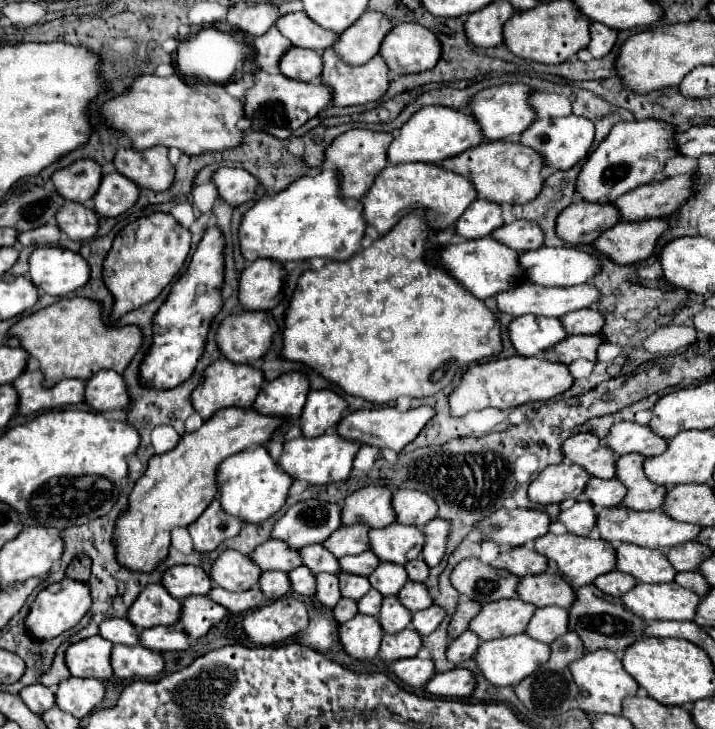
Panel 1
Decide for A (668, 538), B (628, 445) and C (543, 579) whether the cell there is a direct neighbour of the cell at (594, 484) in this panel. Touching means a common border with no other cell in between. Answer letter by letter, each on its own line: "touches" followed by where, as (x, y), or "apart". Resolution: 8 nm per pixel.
A: touches (610, 507)
B: apart
C: apart

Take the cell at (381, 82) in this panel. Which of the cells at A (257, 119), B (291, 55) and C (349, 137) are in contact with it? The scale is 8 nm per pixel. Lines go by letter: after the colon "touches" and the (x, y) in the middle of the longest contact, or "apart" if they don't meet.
A: touches (327, 90)
B: touches (322, 66)
C: apart

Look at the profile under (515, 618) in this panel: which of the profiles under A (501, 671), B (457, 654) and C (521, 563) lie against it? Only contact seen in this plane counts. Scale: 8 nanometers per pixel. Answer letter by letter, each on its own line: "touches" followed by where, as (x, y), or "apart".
A: touches (504, 636)
B: touches (475, 634)
C: apart

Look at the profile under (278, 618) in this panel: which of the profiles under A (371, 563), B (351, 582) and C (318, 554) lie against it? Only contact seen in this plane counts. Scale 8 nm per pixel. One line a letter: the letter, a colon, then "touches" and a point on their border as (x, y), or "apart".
A: apart
B: apart
C: apart

